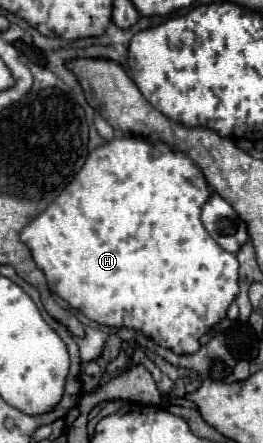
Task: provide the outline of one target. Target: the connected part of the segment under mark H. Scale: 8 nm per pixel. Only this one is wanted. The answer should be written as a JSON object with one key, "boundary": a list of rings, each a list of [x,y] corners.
{"boundary":[[[137,137],[111,139],[111,141],[103,143],[101,147],[93,149],[89,153],[85,165],[81,167],[81,171],[69,183],[69,187],[65,187],[65,191],[61,191],[61,195],[53,203],[49,203],[49,207],[39,217],[35,217],[31,223],[25,225],[25,229],[21,231],[21,241],[29,247],[37,267],[45,273],[51,293],[57,293],[73,309],[81,311],[87,319],[91,319],[95,323],[101,323],[101,325],[107,325],[107,327],[135,329],[135,331],[143,333],[145,337],[149,337],[153,343],[163,345],[165,349],[171,349],[179,355],[193,355],[195,351],[201,349],[199,339],[205,333],[209,333],[219,321],[223,321],[227,317],[229,305],[237,299],[239,263],[237,263],[237,257],[233,253],[223,251],[211,239],[211,235],[205,231],[205,227],[201,223],[201,209],[213,193],[207,179],[205,179],[205,175],[203,175],[203,171],[195,163],[193,163],[193,167],[169,167],[169,159],[165,159],[165,151],[169,151],[169,155],[181,155],[181,159],[189,159],[185,153],[173,151],[165,143],[149,143],[149,141],[137,139]]]}

